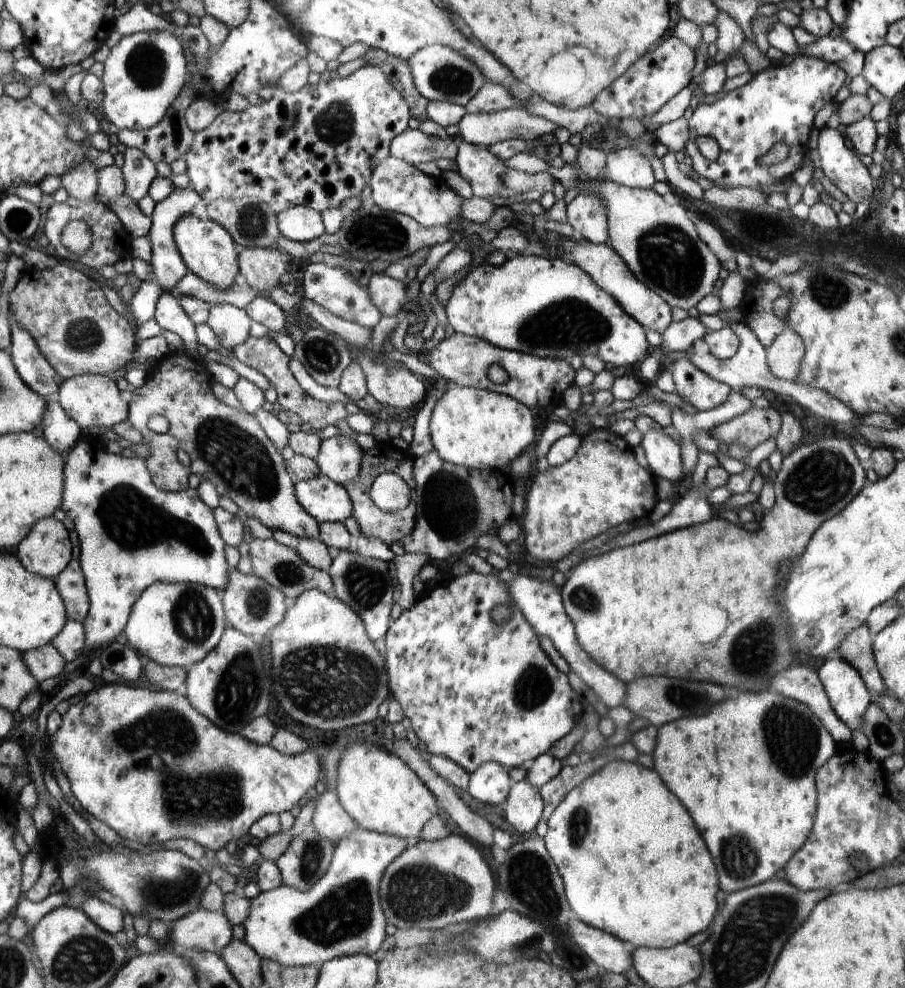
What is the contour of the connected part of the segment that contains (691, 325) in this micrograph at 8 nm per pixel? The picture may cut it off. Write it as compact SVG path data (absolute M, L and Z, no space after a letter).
M688 317L680 322L672 322L662 334L663 352L688 351L696 340L702 339L710 330L700 322L699 318Z

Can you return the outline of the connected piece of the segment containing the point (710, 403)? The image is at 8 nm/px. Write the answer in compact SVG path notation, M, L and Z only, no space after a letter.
M687 359L678 360L672 364L674 391L698 411L710 411L724 404L730 395L730 388L710 378L695 368Z

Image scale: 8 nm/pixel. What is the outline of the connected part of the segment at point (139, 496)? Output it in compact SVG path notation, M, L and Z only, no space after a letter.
M81 437L66 456L63 472L64 492L61 507L66 516L74 522L80 539L79 562L90 602L88 618L83 624L86 632L84 650L76 660L66 666L74 672L124 631L134 604L142 592L154 582L197 583L222 592L230 582L230 566L225 558L226 545L212 516L213 509L204 504L196 489L164 491L156 488L144 460L110 454L100 439Z

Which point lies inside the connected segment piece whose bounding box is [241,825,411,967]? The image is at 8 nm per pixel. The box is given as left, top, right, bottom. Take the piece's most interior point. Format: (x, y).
(341, 915)

